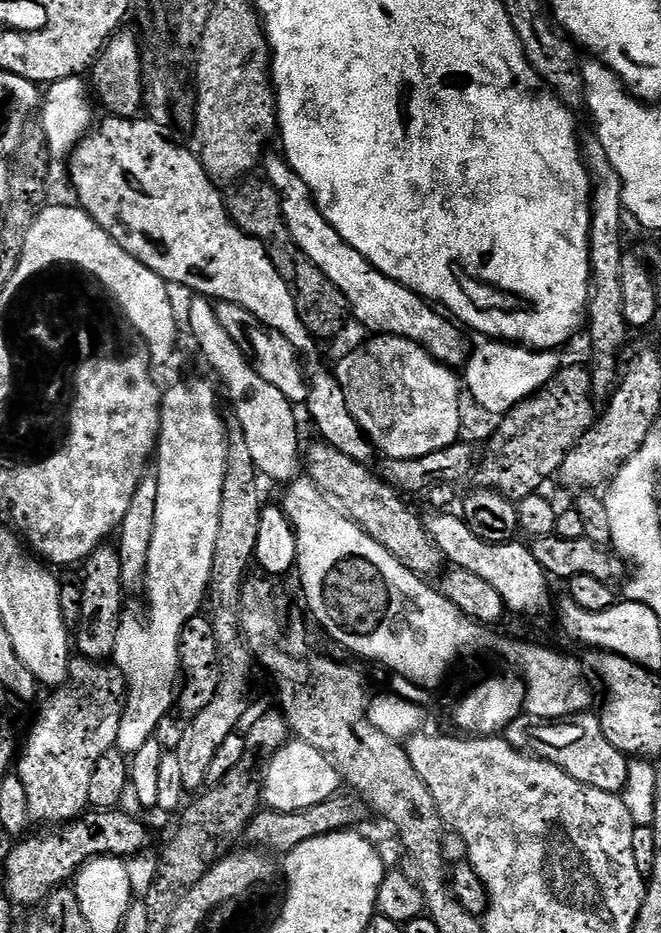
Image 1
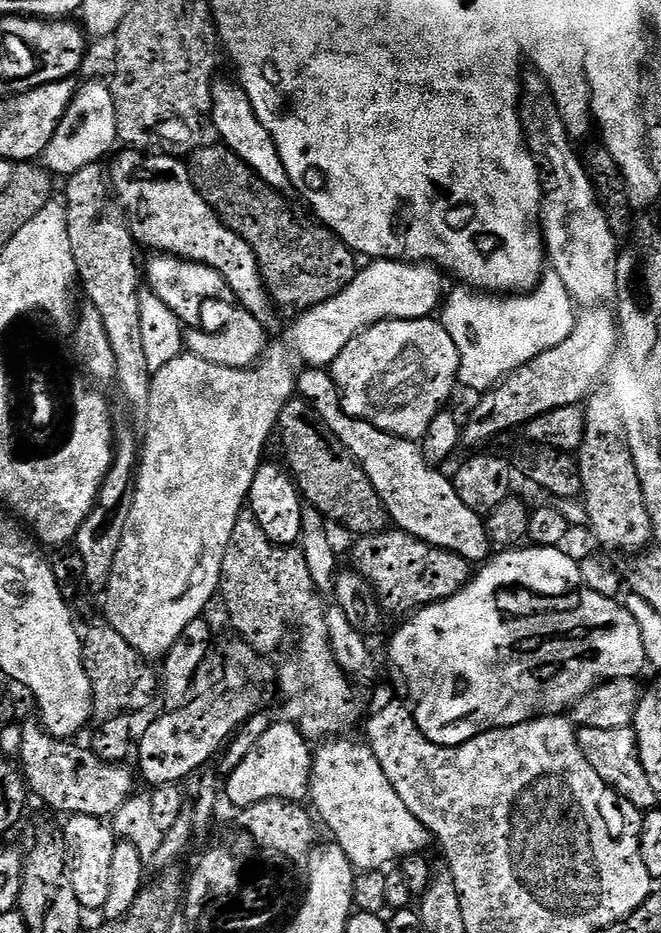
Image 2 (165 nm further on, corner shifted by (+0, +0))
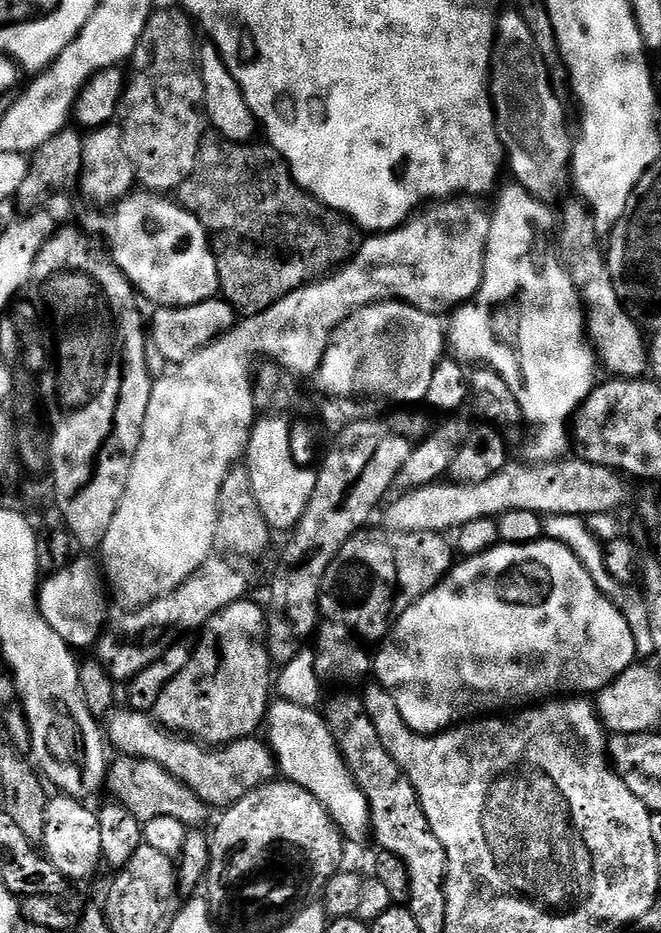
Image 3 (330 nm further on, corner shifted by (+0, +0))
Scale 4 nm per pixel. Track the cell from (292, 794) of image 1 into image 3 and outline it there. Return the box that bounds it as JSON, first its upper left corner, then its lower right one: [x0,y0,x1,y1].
[106,710,278,810]

